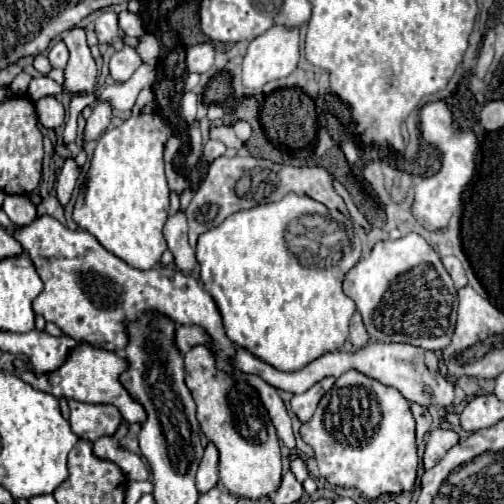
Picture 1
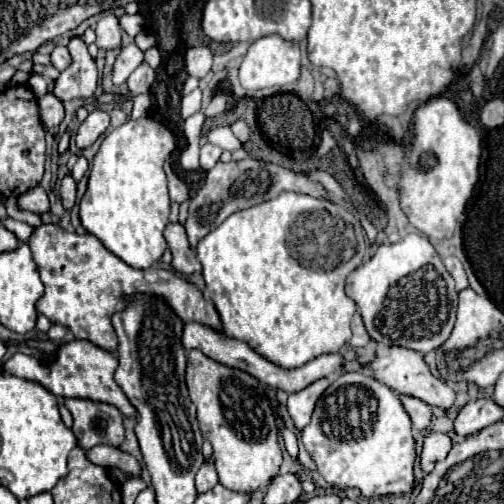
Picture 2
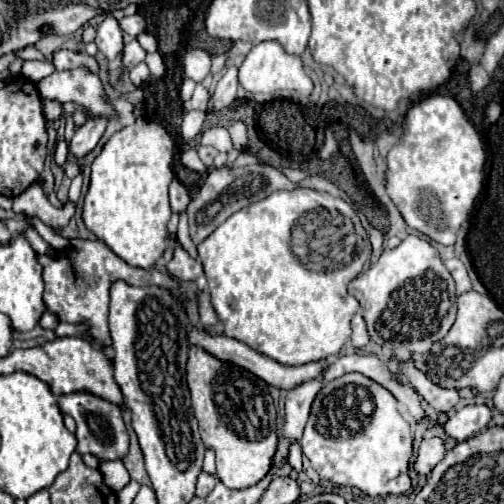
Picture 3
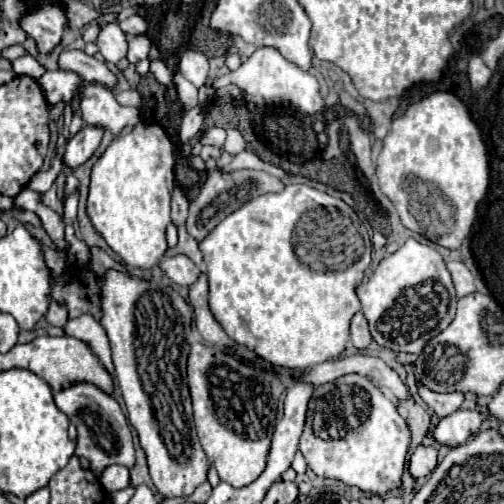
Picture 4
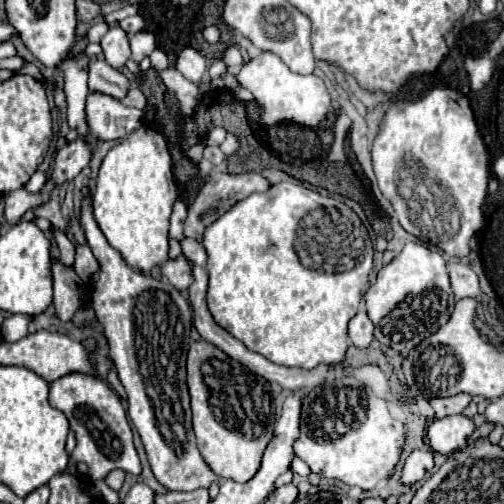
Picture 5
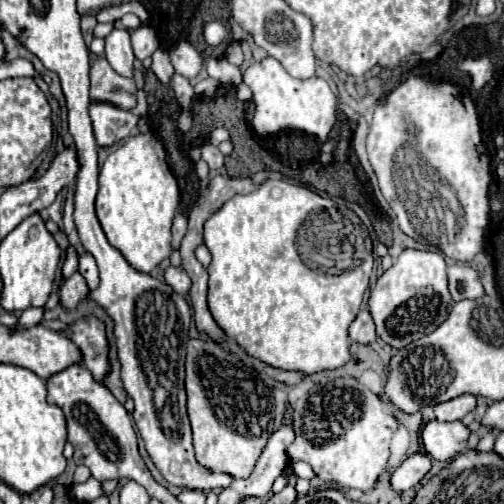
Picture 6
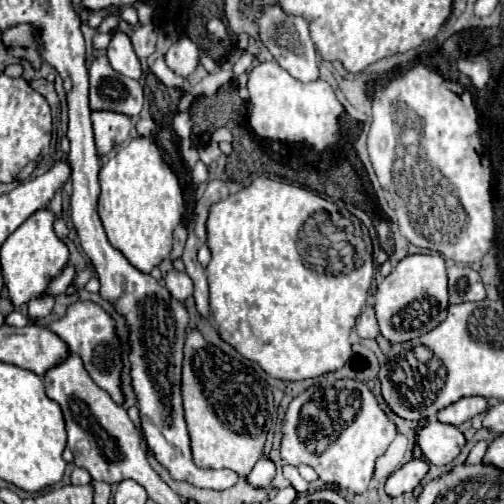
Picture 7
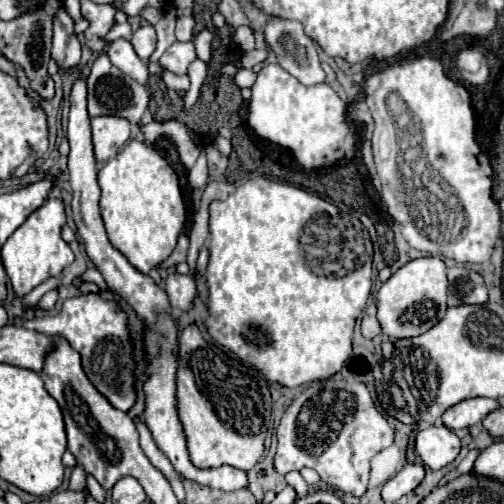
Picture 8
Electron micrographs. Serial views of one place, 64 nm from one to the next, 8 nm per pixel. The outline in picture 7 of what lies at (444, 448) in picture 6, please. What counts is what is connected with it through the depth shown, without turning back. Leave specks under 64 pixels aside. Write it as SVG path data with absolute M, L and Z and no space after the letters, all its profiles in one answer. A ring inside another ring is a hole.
M438 420L428 422L418 432L418 446L422 448L426 460L436 466L450 464L460 454L464 444L466 438L458 426L442 424Z

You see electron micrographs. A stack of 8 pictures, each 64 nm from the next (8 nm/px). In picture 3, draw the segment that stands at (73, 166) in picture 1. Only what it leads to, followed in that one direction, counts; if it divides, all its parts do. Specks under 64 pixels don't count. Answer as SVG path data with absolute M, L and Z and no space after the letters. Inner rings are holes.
M30 186L28 190L24 190L20 196L14 198L14 208L12 208L16 214L34 214L38 216L44 224L52 226L54 230L60 230L68 224L68 220L74 216L74 202L66 200L64 208L54 208L42 186Z

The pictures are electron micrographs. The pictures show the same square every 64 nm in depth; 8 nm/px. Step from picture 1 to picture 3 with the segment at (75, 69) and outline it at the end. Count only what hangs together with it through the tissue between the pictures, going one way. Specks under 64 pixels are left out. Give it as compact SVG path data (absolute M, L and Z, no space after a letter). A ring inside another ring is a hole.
M88 68L56 72L40 80L40 94L62 104L78 102L88 110L88 116L112 116L112 106L102 104L102 84L98 74Z

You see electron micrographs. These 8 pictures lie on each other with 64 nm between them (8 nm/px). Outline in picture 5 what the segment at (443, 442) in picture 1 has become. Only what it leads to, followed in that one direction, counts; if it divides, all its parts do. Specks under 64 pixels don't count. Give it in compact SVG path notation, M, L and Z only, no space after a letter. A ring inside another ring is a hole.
M414 450L406 464L404 464L404 484L406 486L412 486L414 482L426 478L430 474L430 470L434 468L434 454L432 450Z

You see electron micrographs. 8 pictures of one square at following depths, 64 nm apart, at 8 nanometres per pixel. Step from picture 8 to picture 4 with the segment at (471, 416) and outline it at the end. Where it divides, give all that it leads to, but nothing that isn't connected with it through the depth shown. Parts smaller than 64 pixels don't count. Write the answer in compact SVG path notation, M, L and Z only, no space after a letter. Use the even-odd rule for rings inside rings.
M420 380L416 382L418 384L418 390L420 390L420 398L434 410L436 416L448 416L452 414L454 410L460 408L462 400L464 400L464 394L462 392L448 392L448 394L436 394L432 392L430 388L424 388L424 384L420 384Z

